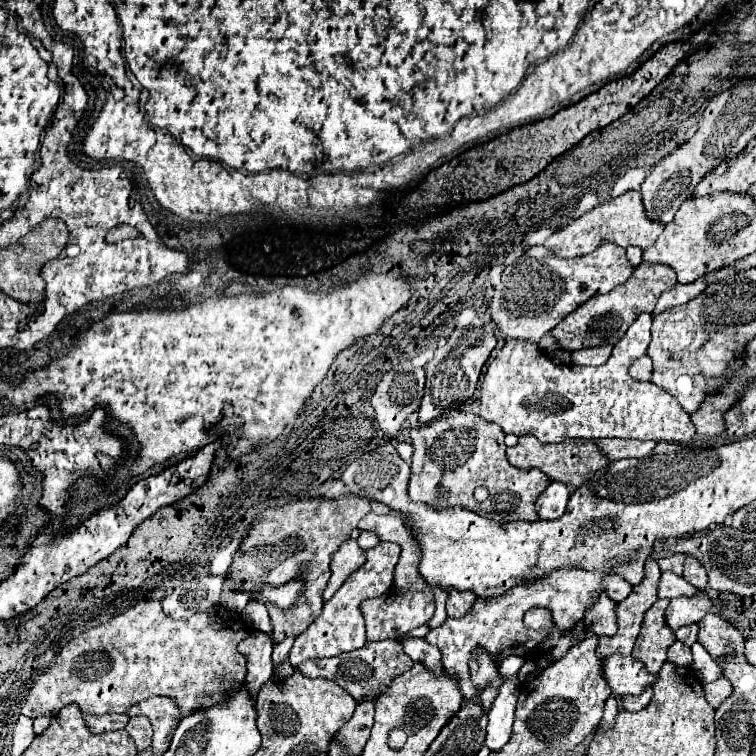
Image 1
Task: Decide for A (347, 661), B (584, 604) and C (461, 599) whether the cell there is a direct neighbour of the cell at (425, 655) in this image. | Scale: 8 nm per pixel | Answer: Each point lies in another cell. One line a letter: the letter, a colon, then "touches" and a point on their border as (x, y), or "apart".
A: touches (406, 654)
B: touches (438, 649)
C: apart

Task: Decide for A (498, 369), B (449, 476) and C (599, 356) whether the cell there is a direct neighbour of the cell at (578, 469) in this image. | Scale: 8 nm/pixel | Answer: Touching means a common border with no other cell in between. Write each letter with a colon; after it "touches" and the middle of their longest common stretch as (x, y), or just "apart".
A: touches (555, 442)
B: touches (525, 468)
C: apart

